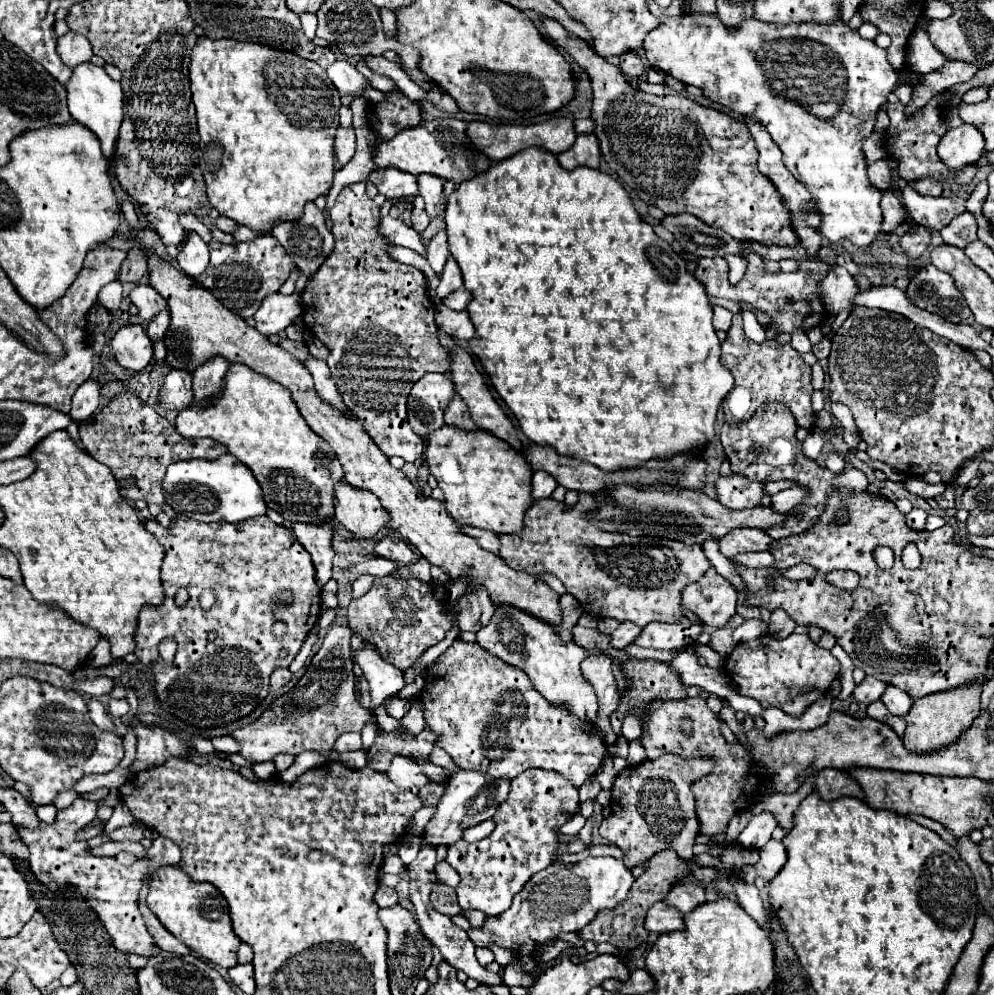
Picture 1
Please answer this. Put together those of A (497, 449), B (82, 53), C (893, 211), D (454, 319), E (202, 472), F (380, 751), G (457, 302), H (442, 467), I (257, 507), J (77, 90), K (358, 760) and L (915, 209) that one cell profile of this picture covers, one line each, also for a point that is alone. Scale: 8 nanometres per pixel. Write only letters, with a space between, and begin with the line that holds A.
A H
B
C
D
E I
F
G
J
K
L

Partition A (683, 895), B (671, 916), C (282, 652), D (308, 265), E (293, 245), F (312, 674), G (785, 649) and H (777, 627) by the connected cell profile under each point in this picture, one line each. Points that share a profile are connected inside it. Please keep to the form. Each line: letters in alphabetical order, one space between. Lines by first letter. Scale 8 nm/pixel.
A
B
C
D E
F
G
H

